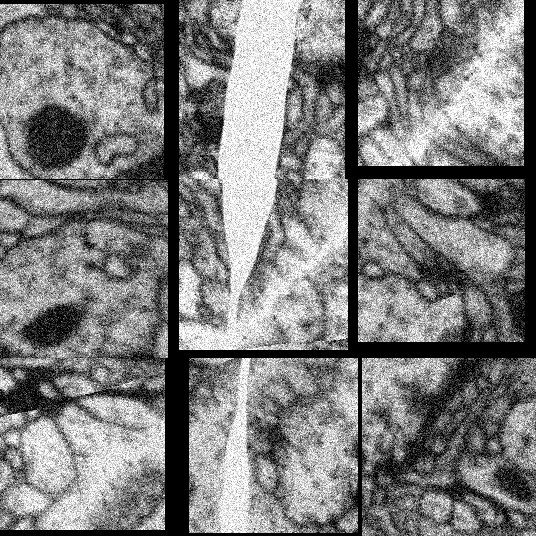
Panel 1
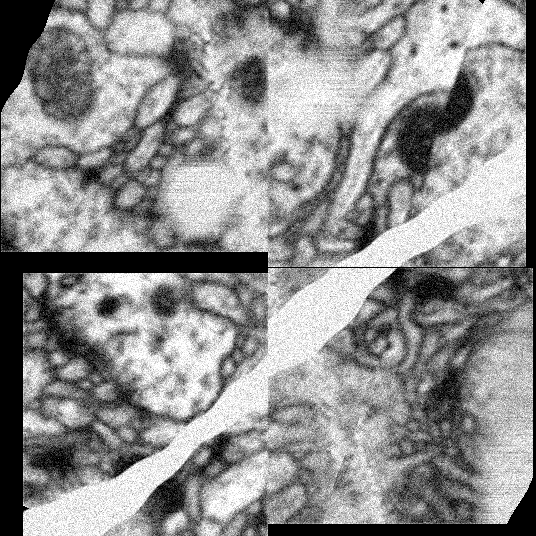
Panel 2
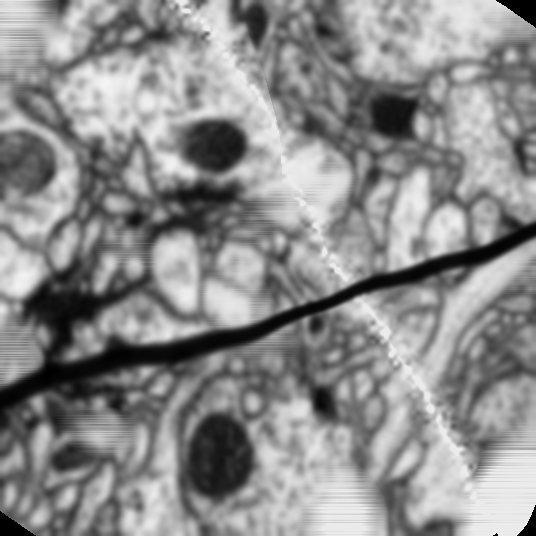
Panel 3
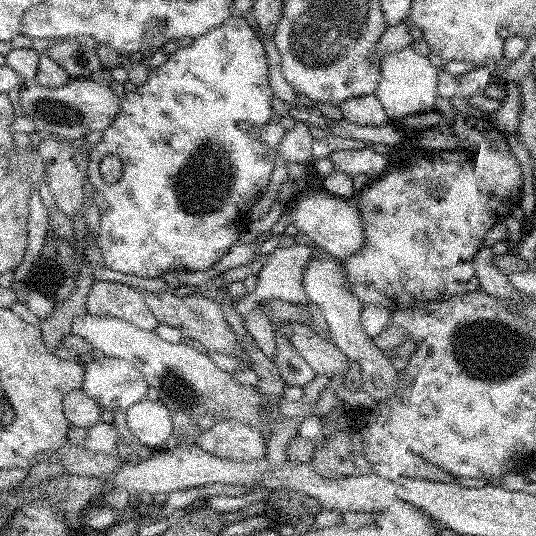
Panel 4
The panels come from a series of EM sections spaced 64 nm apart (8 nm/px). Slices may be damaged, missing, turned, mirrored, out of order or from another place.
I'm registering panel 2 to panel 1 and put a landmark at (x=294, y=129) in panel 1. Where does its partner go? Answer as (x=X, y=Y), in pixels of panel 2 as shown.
(x=414, y=324)

